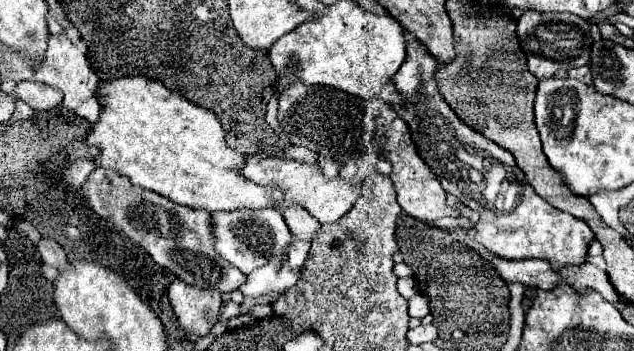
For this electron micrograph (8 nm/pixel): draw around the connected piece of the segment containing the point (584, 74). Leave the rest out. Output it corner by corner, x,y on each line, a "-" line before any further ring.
580,66
580,68
570,68
568,70
568,76
570,78
576,78
584,84
592,84
592,74
590,74
590,68
588,66

